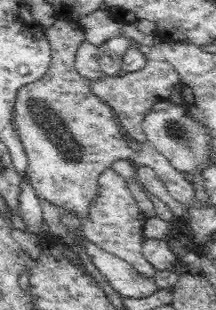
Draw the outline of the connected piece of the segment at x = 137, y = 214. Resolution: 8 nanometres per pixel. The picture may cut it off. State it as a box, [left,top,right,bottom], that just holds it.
[83,167,159,279]

